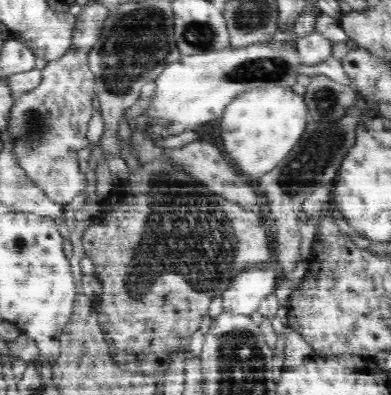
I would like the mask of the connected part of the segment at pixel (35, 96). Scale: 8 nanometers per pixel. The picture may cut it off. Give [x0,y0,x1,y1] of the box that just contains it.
[6,47,96,207]

